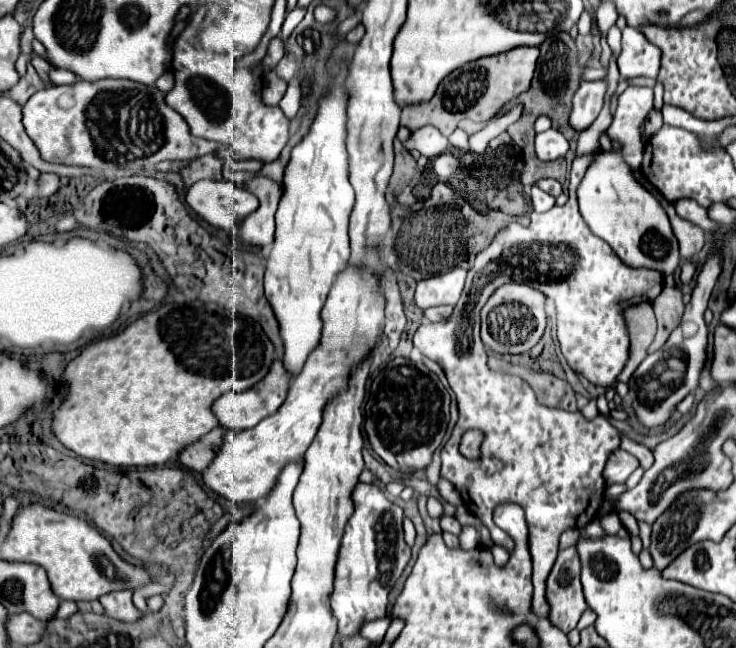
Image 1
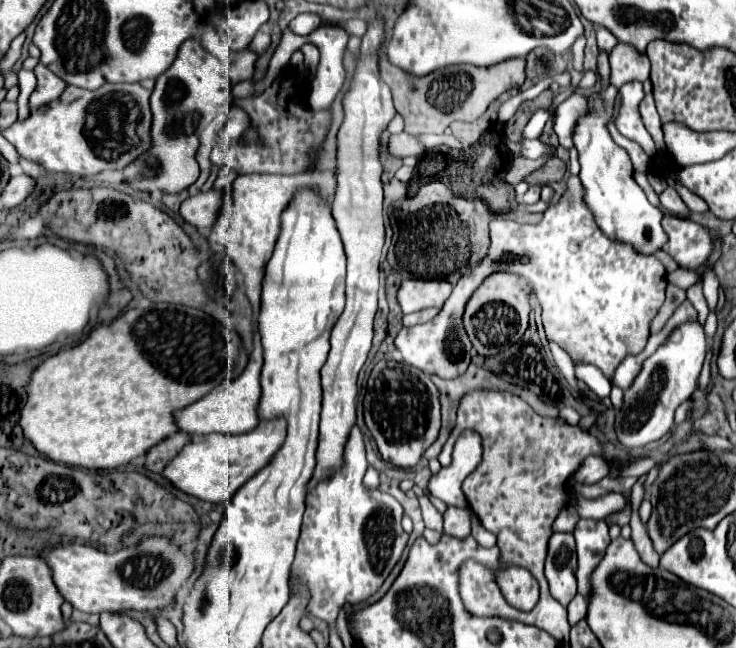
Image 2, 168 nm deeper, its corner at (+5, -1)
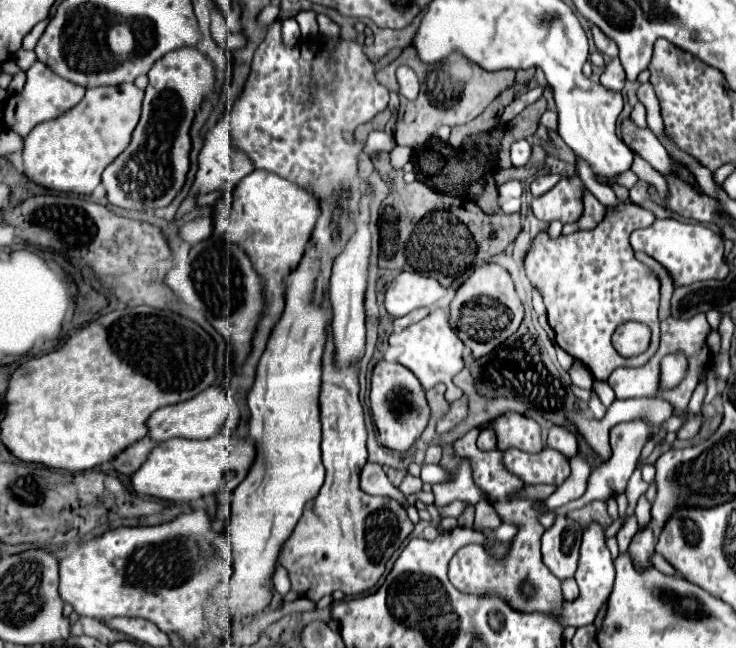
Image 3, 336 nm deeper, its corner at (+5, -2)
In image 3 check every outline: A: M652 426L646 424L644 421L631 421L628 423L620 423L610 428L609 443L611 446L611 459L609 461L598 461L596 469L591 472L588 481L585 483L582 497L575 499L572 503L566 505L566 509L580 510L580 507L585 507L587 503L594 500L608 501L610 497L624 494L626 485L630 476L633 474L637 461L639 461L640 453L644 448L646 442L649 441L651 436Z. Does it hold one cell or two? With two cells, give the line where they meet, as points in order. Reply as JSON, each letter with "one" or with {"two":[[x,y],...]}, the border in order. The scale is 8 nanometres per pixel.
{"A":"one"}

